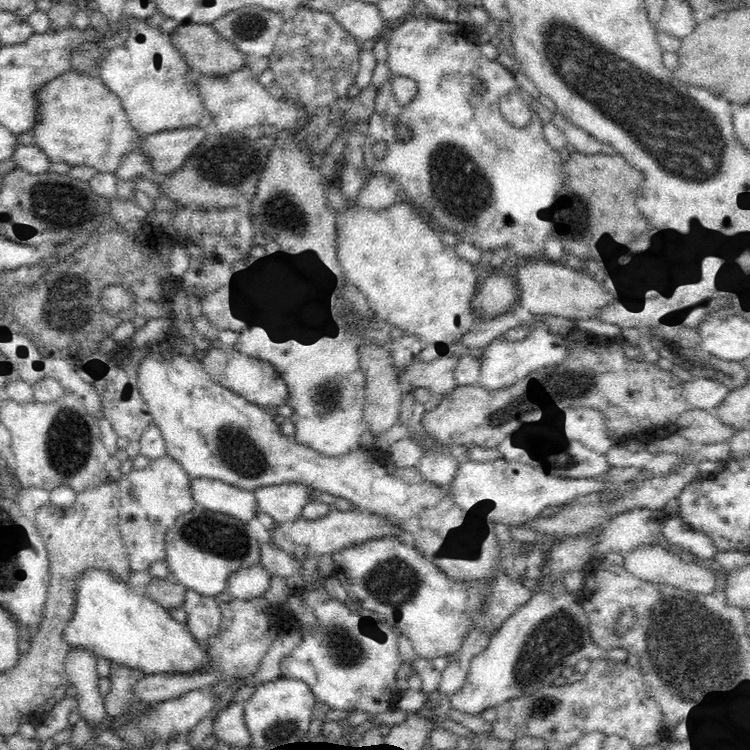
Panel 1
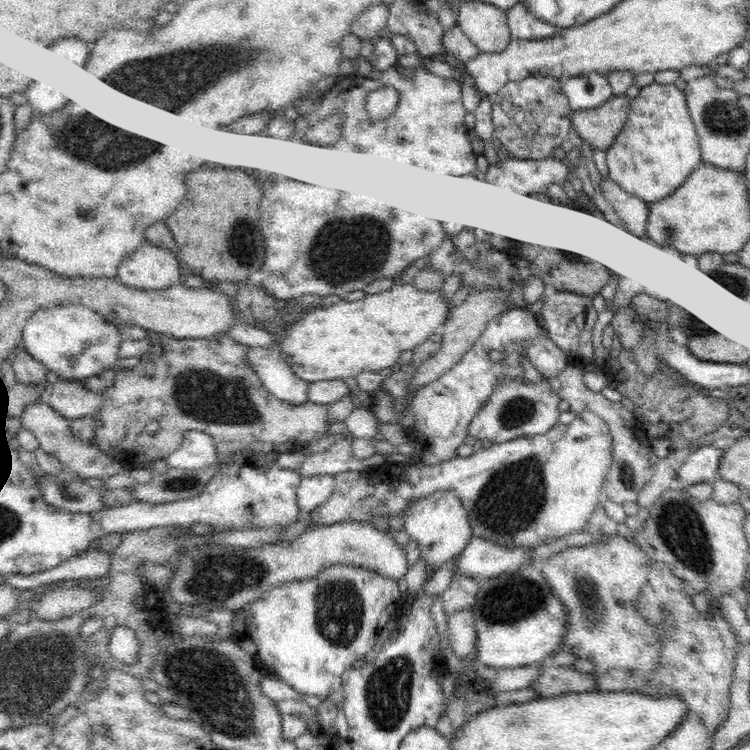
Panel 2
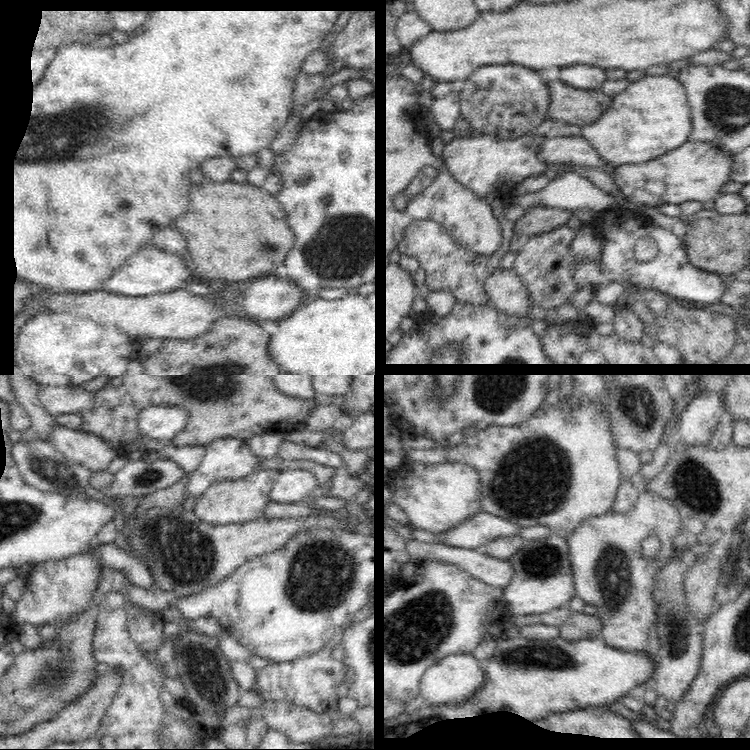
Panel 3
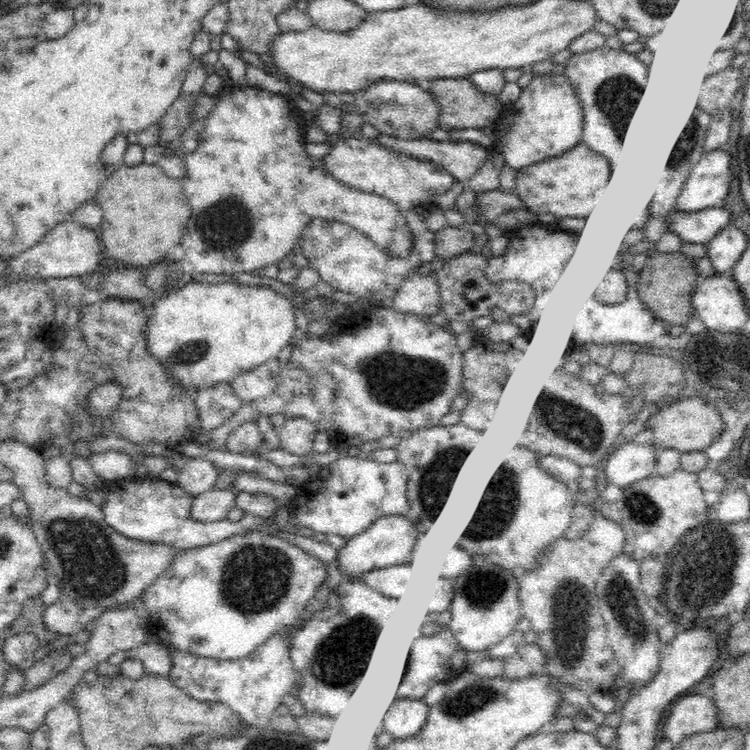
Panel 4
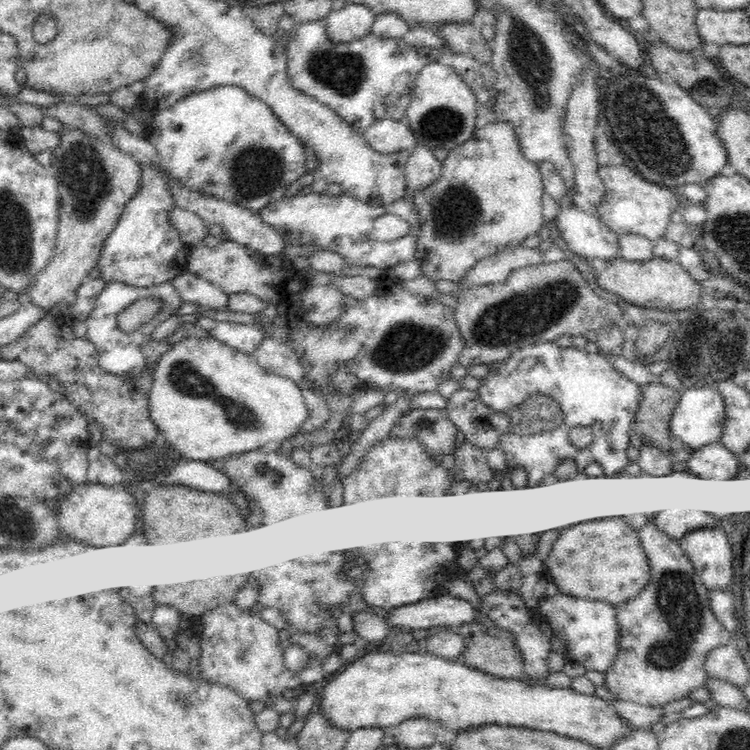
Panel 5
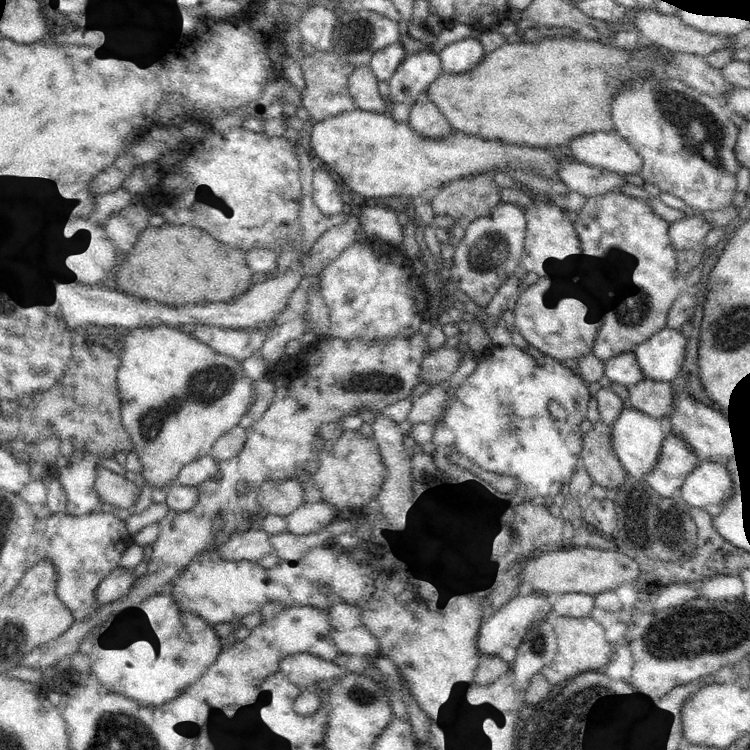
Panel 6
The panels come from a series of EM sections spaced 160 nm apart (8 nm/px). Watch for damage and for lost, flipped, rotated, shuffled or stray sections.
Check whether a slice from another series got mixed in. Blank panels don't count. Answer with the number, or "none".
none

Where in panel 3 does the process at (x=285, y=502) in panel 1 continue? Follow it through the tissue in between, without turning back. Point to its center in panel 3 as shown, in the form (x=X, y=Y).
(x=436, y=497)

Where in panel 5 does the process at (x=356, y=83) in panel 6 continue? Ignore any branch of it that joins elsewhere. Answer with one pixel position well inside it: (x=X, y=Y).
(x=360, y=743)

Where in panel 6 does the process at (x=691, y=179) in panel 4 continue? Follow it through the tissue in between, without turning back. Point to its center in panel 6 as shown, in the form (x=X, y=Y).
(x=662, y=357)

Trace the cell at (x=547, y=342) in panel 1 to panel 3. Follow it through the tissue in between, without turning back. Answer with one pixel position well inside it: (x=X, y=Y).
(x=295, y=383)

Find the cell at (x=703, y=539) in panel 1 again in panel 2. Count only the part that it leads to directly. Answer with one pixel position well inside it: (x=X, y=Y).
(x=92, y=564)

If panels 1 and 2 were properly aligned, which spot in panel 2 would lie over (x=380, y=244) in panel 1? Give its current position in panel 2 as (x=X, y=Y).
(x=440, y=289)

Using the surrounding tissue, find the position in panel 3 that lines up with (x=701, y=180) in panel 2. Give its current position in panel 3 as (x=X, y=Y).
(x=702, y=149)

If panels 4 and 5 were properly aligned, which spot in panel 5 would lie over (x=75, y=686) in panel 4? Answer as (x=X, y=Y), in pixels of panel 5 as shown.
(x=61, y=73)

